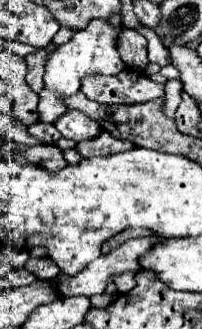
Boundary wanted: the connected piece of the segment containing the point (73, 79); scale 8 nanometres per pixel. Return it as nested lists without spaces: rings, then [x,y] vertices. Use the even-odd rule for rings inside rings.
[[[94,19],[86,29],[78,31],[68,43],[60,45],[50,55],[50,59],[46,63],[46,73],[44,73],[44,89],[38,95],[40,121],[54,123],[60,115],[64,115],[68,111],[68,107],[64,107],[64,97],[76,95],[76,91],[80,89],[80,79],[84,75],[92,75],[92,73],[116,75],[126,67],[124,61],[120,59],[118,51],[116,51],[118,33],[120,33],[120,29],[114,29],[108,21]]]

